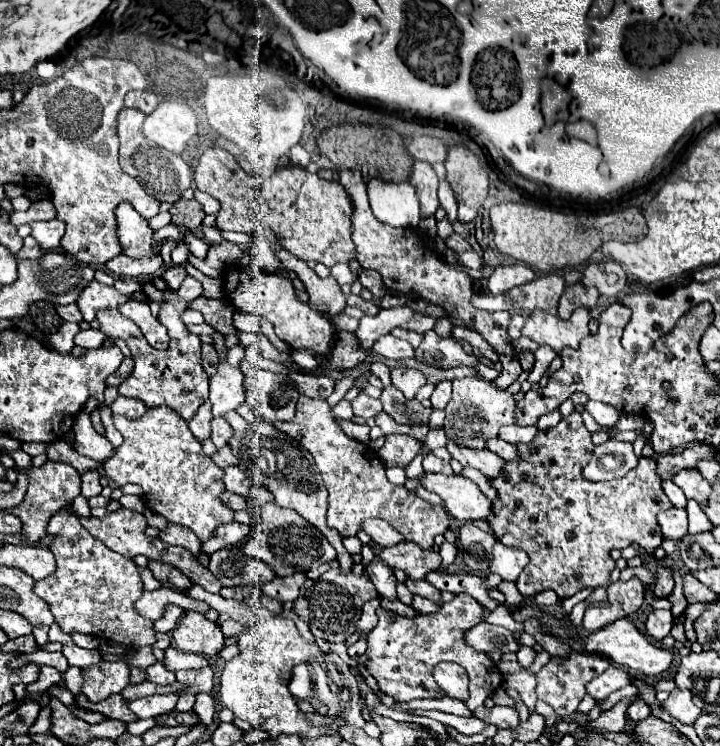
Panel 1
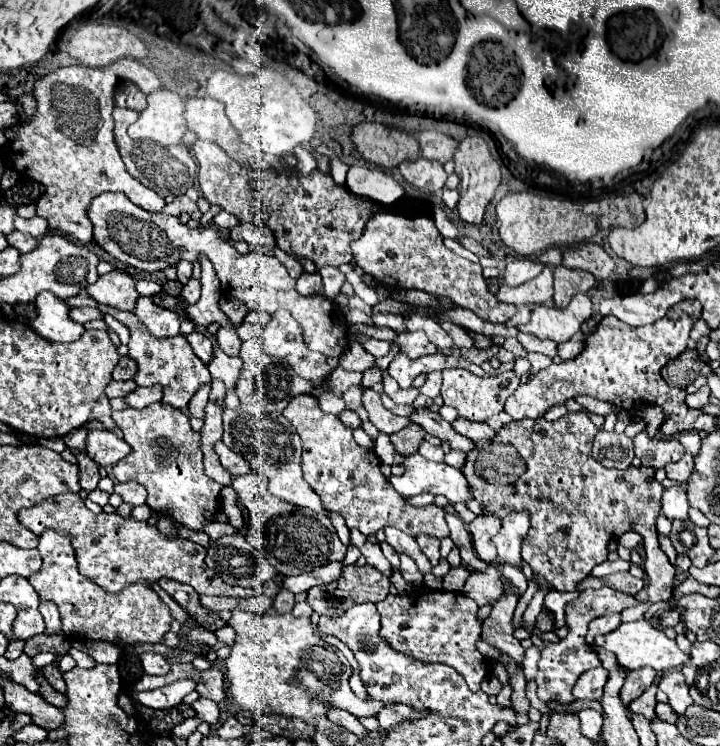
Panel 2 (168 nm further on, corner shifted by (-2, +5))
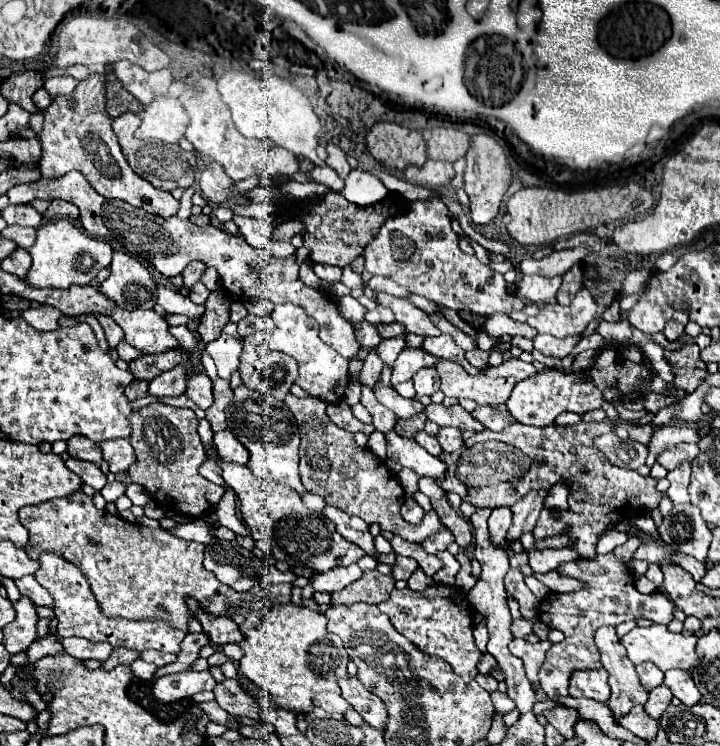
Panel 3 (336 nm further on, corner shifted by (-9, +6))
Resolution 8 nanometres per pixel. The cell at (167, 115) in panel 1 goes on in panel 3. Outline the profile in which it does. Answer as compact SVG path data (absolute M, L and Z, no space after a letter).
M158 97L140 113L142 125L136 129L138 139L158 139L162 143L178 143L184 137L188 117L176 97Z

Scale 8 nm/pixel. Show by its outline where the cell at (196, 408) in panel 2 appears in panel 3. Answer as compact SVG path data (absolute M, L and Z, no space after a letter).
M192 373L186 383L186 397L192 399L200 409L212 405L212 381L206 373Z

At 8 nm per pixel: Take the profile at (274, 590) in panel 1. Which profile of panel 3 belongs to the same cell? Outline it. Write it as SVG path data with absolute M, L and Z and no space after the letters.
M354 563L350 567L334 567L326 573L318 573L312 577L312 587L314 591L326 591L326 593L334 593L344 589L346 585L350 585L352 581L358 581L358 577L362 577L362 569Z

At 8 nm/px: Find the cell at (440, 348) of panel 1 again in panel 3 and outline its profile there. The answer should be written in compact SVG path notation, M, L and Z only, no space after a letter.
M374 291L374 293L376 293L376 301L380 305L390 307L392 313L396 315L396 321L402 323L408 333L416 333L416 335L424 335L424 337L440 335L440 331L432 325L428 315L422 309L418 309L416 305L412 305L410 301L396 299L396 297L392 297L388 293L382 293L382 291Z

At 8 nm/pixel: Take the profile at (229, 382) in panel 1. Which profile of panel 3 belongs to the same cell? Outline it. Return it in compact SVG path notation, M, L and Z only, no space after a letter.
M222 333L218 339L214 339L206 345L206 351L214 359L214 363L218 367L218 375L222 379L230 379L232 371L238 369L238 361L240 361L240 353L242 353L242 341L238 337Z

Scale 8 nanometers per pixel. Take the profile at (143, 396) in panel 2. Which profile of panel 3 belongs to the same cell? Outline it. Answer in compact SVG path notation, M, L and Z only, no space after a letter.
M176 365L170 371L164 371L156 379L150 381L150 395L158 395L158 397L172 395L172 397L178 397L178 395L184 393L188 377L190 377L188 369L184 365Z

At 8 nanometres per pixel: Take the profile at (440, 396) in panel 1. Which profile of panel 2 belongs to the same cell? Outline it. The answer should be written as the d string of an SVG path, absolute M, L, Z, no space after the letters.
M429 372L425 384L419 388L419 392L429 398L437 398L441 394L441 372Z

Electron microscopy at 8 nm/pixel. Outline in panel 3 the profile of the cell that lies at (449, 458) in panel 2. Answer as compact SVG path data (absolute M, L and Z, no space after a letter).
M440 427L438 433L436 433L436 439L438 439L442 451L446 451L446 453L458 451L464 445L462 431L456 429L456 427Z

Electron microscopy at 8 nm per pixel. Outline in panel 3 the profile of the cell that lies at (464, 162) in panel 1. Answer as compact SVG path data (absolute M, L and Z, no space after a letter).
M472 135L470 137L470 149L466 153L466 171L464 171L464 191L470 197L470 215L476 225L486 225L498 215L500 203L504 193L510 187L512 169L506 159L504 149L492 135Z

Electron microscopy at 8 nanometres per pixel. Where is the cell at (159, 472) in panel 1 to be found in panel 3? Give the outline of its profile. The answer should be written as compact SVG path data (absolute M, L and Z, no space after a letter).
M152 403L132 411L132 447L136 451L136 463L128 475L132 483L142 485L150 497L164 509L182 513L188 517L202 517L212 511L224 495L224 489L204 479L198 469L206 461L206 451L196 431L198 419L192 409L178 409L164 403Z

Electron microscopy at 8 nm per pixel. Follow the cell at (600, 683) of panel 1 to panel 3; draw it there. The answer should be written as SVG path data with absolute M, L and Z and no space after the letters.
M606 669L574 671L570 675L568 691L570 691L572 697L588 697L588 699L606 703L610 699L610 687L608 687Z

